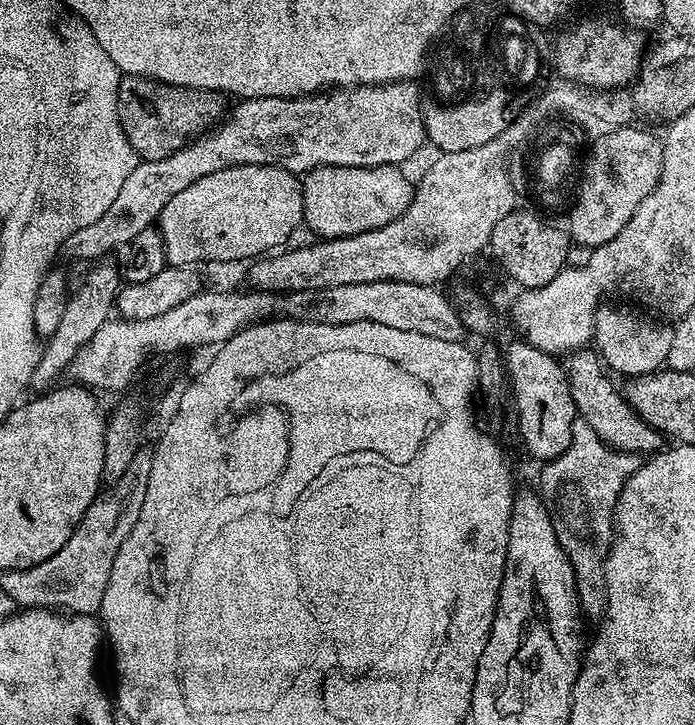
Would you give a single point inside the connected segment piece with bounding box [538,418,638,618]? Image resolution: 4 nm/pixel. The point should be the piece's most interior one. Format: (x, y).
(580, 489)

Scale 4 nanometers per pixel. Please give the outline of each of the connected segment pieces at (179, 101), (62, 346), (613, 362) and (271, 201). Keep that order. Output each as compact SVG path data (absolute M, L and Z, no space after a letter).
M121 75L118 118L137 157L140 160L157 160L185 148L197 136L203 136L225 115L224 100L219 92L170 86L166 82L147 80L145 76Z
M100 262L95 265L92 273L85 275L81 279L78 290L69 295L66 302L66 311L62 314L62 319L58 322L58 327L54 329L54 334L47 337L40 353L40 361L34 367L31 380L31 391L36 394L43 394L57 383L60 372L67 373L72 367L72 359L82 350L82 346L98 334L98 330L110 319L114 310L116 293L122 287L122 272L109 262Z
M607 304L597 309L593 343L601 361L613 373L616 371L628 375L628 378L635 378L659 371L666 364L672 343L673 327L661 319L649 317Z
M236 164L233 168L198 178L198 182L174 194L174 198L162 206L158 221L162 242L166 246L166 258L172 266L205 266L219 260L251 261L287 245L296 227L303 224L304 185L301 177L284 168L265 164Z

